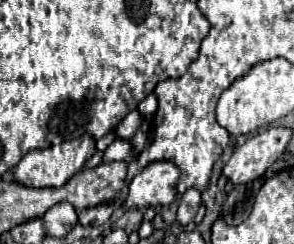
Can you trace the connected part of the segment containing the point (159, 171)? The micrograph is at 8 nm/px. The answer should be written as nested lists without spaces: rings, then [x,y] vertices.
[[[155,161],[147,165],[139,175],[129,183],[129,195],[125,207],[143,209],[157,205],[171,205],[177,195],[179,169],[171,161]]]

